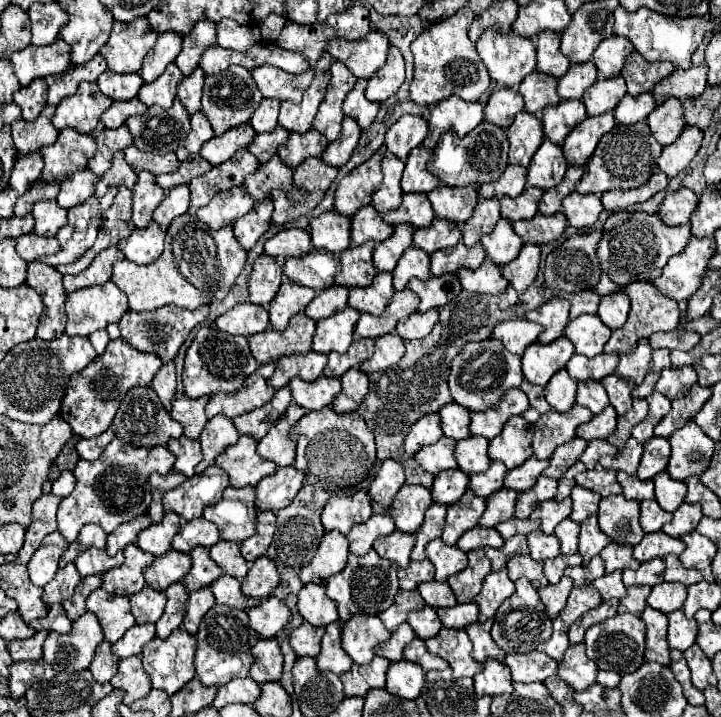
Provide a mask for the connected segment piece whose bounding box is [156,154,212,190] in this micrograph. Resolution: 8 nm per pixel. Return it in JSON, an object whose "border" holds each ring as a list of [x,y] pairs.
{"border":[[[196,154],[196,156],[188,158],[188,160],[184,160],[176,172],[156,176],[156,182],[158,182],[164,190],[170,190],[170,188],[174,188],[174,186],[188,184],[192,178],[206,174],[210,168],[212,168],[212,166],[210,166],[200,154]]]}

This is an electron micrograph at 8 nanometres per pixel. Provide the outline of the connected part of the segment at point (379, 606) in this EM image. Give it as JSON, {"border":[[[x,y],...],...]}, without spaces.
{"border":[[[370,550],[364,556],[350,554],[346,568],[326,580],[326,594],[332,600],[336,600],[342,622],[348,622],[352,616],[358,616],[358,614],[364,614],[364,616],[382,614],[388,606],[392,606],[398,590],[400,586],[398,586],[398,578],[396,578],[396,570],[392,568],[392,562],[378,556],[376,550]]]}

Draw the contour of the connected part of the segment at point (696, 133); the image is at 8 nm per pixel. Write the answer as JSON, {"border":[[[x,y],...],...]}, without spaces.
{"border":[[[684,128],[684,134],[680,134],[680,138],[672,144],[666,146],[662,150],[662,156],[658,158],[658,166],[660,170],[672,178],[676,174],[680,174],[682,170],[688,168],[688,164],[692,162],[692,158],[696,156],[696,152],[700,150],[704,140],[704,134],[698,128]]]}

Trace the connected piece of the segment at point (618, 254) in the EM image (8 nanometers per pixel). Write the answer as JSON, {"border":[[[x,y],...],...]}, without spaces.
{"border":[[[614,212],[604,224],[602,240],[600,240],[600,266],[618,286],[626,286],[630,282],[652,282],[662,274],[668,258],[678,254],[690,240],[690,224],[684,226],[666,226],[658,214],[646,212]]]}

